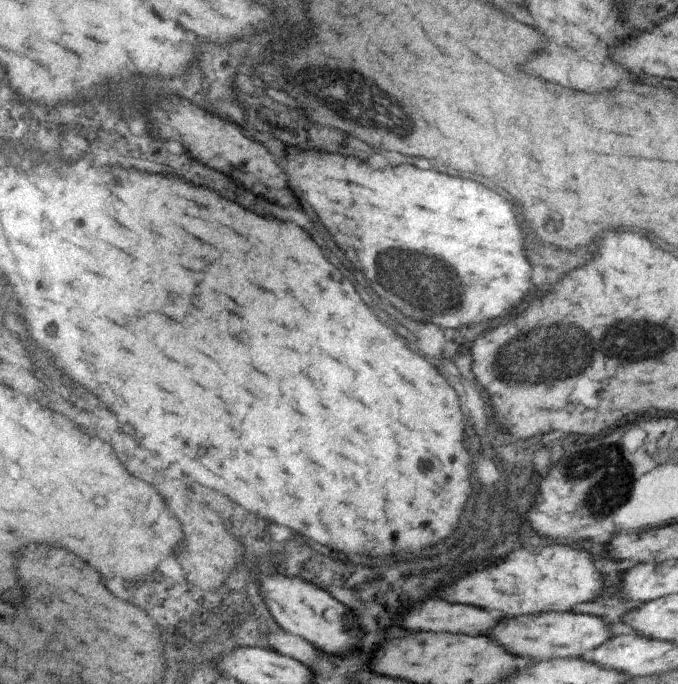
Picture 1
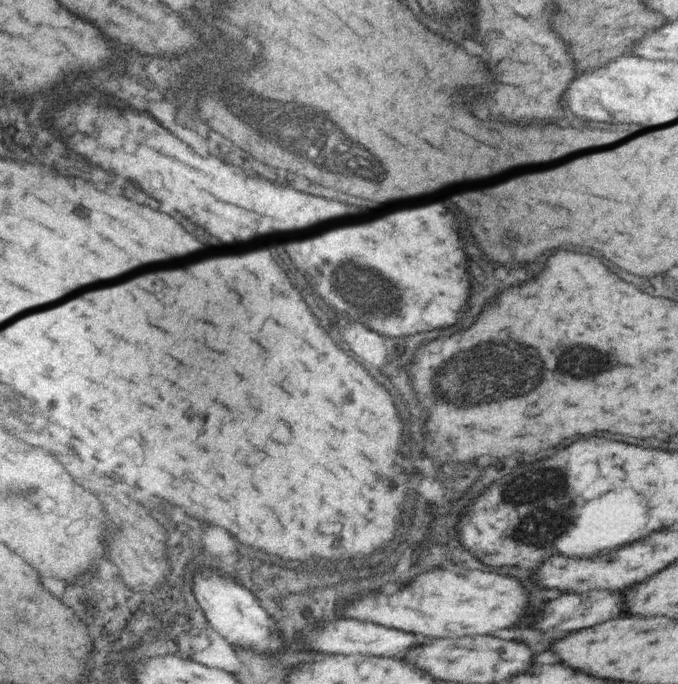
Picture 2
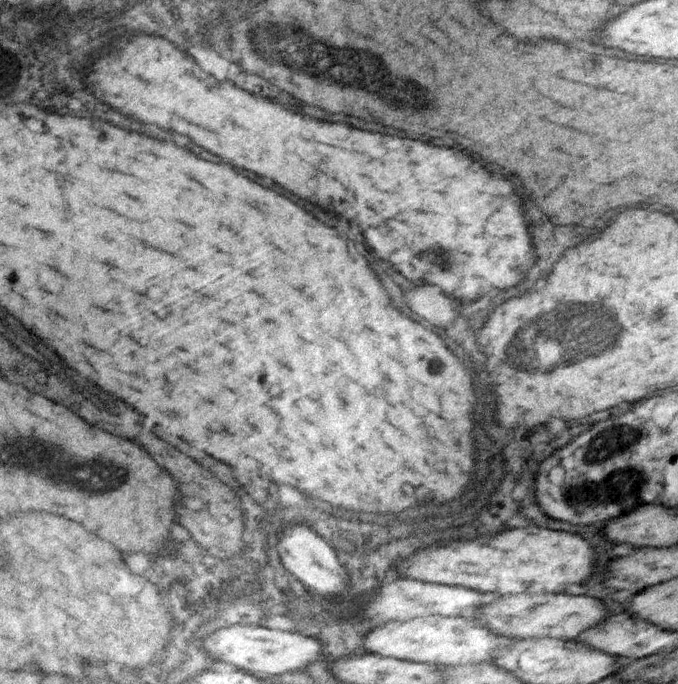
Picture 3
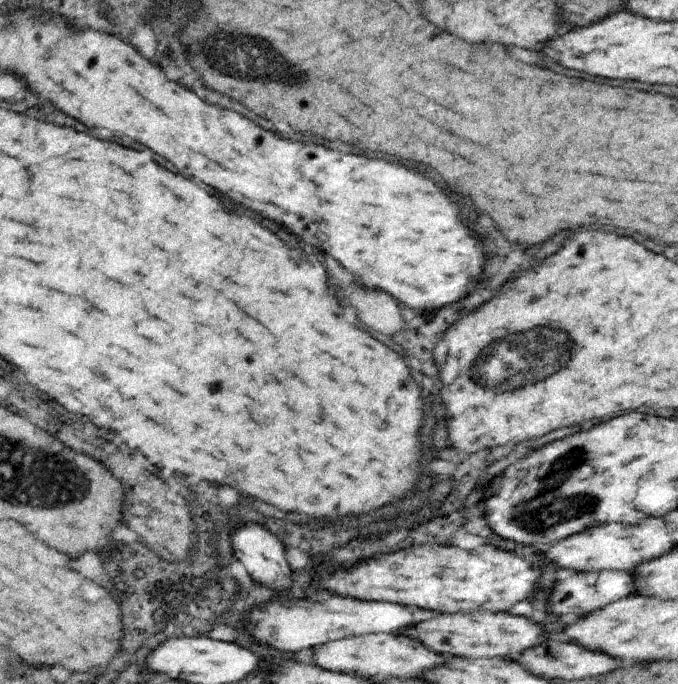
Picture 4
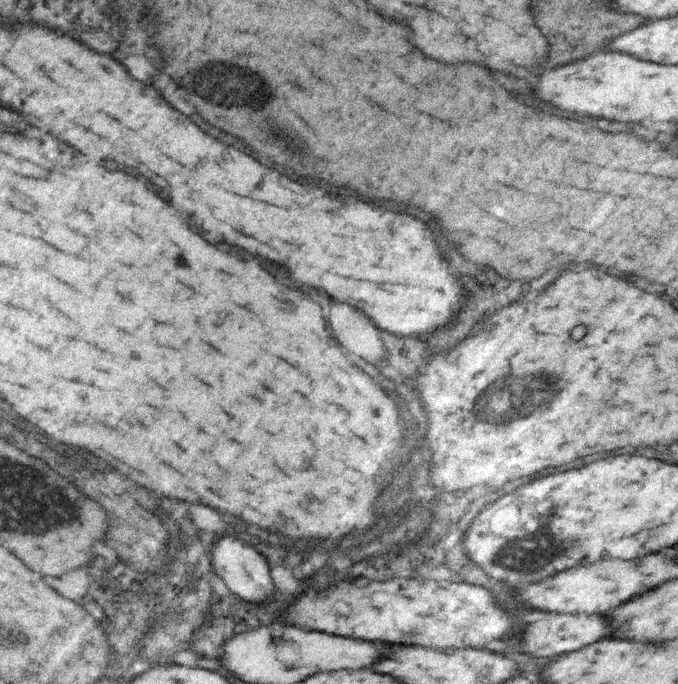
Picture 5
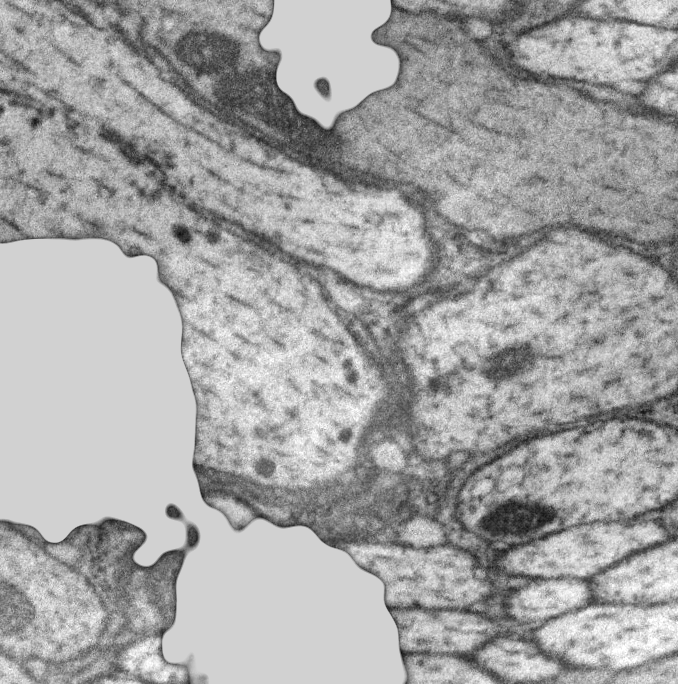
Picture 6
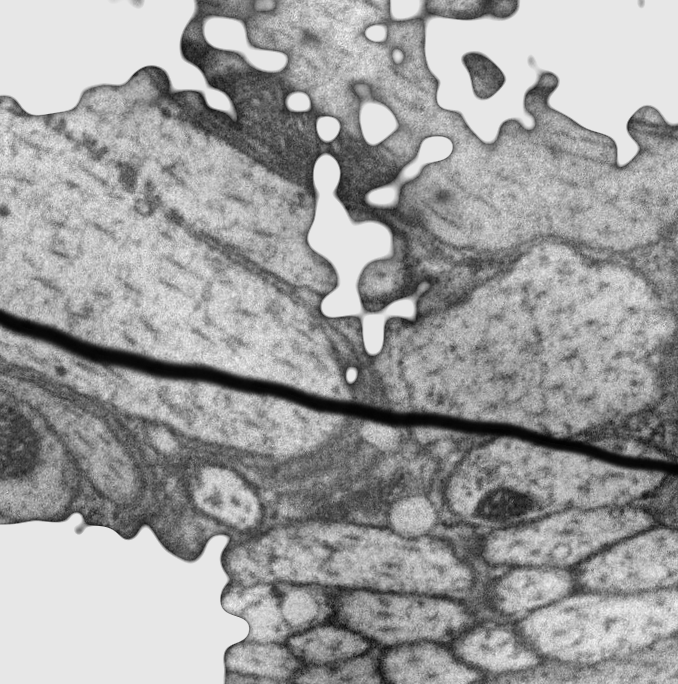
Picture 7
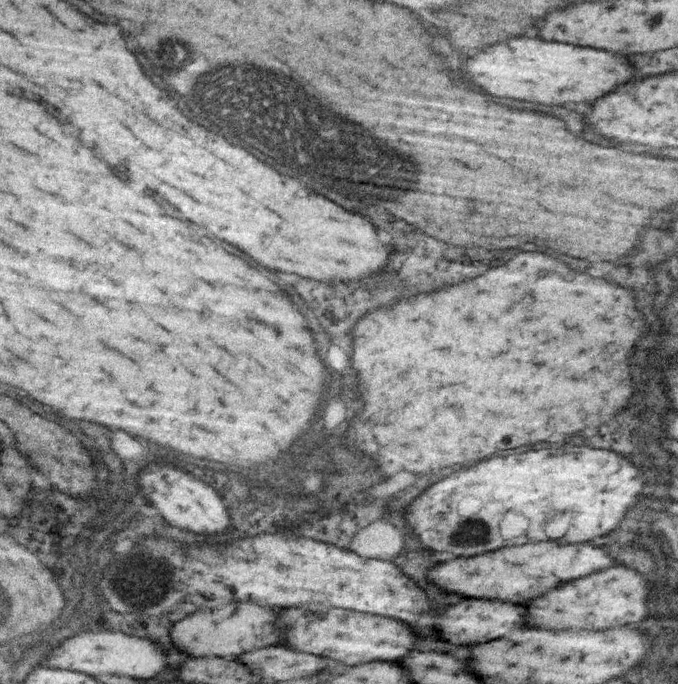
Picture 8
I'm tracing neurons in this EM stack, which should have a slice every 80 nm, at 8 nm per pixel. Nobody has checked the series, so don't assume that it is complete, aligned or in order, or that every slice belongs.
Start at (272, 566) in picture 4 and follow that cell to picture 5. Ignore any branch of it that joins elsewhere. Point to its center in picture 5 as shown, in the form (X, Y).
(246, 573)

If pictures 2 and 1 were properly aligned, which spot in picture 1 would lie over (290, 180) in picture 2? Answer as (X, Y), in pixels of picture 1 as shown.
(321, 136)

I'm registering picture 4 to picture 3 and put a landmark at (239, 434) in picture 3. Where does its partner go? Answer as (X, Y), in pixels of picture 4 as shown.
(204, 448)

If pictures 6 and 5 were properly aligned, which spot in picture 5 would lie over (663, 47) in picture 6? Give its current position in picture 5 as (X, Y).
(668, 87)

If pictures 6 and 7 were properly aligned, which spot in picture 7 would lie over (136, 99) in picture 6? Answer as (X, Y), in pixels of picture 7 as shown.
(133, 109)

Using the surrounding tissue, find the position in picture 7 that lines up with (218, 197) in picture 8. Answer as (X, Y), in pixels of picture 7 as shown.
(219, 208)

